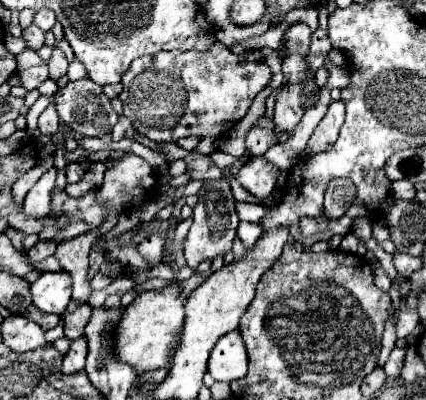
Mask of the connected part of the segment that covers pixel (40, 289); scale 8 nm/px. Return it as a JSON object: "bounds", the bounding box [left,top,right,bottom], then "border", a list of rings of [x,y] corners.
{"bounds":[29,273,71,315],"border":[[[41,273],[29,287],[31,301],[45,313],[63,315],[71,301],[71,277],[69,273]]]}

